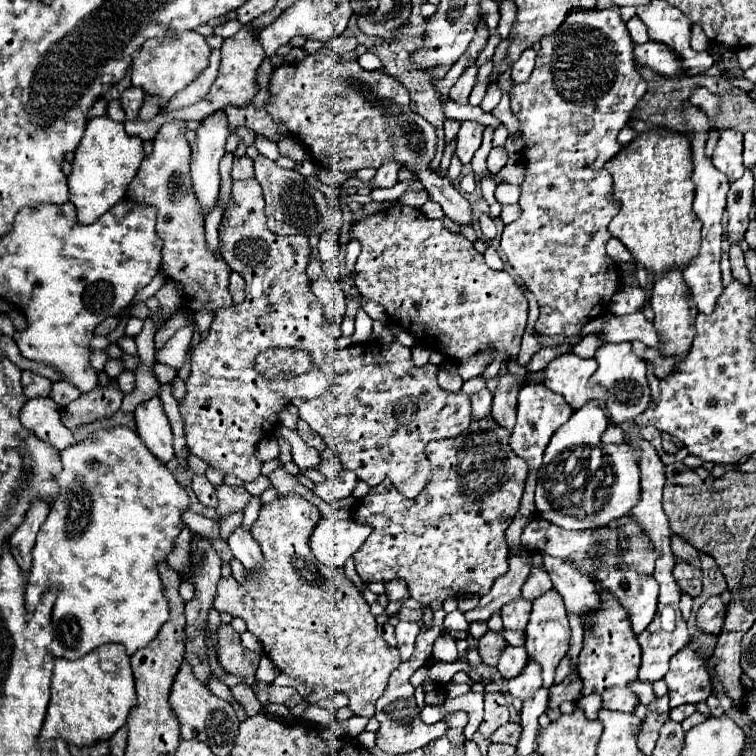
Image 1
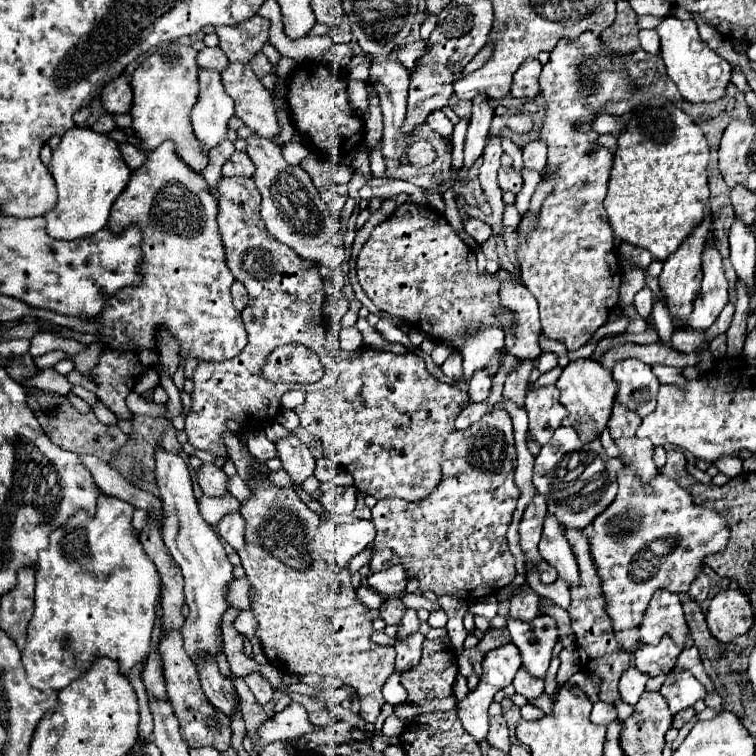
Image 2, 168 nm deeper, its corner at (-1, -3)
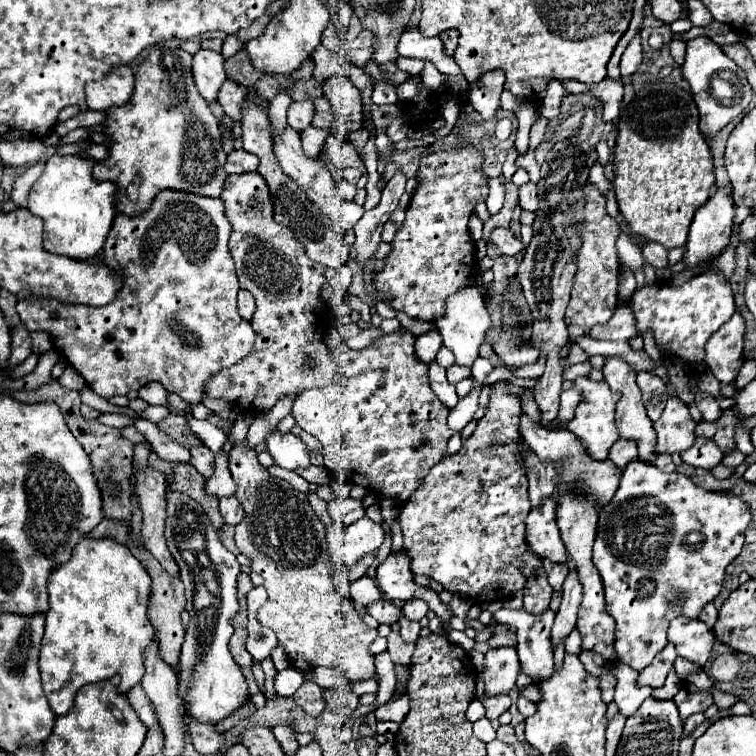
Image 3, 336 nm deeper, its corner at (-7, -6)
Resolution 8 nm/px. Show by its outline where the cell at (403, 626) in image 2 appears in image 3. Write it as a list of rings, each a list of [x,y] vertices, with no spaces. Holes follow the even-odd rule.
[[[409,599],[407,603],[403,603],[403,611],[411,621],[421,621],[427,615],[429,607],[423,599]]]

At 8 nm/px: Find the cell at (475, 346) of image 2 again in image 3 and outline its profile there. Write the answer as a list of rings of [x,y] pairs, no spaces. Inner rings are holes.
[[[465,287],[463,291],[459,291],[459,295],[447,297],[445,313],[443,313],[443,317],[439,317],[435,321],[435,325],[443,337],[443,345],[455,353],[457,365],[471,367],[475,363],[475,359],[479,357],[479,345],[487,339],[487,331],[491,325],[489,311],[485,309],[485,301],[483,301],[479,289],[477,287]]]

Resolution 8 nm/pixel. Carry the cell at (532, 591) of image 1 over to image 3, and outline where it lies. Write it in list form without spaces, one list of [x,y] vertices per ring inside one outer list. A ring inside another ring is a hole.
[[[543,559],[543,563],[545,563],[545,571],[547,571],[547,575],[549,575],[549,585],[551,585],[555,591],[561,591],[563,581],[565,581],[565,577],[567,577],[567,573],[569,573],[569,565],[555,563],[555,561],[547,561],[547,559]]]

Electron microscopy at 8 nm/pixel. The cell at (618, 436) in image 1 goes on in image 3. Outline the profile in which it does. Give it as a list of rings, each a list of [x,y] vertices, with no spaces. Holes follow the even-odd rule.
[[[633,461],[627,465],[619,489],[615,493],[615,499],[611,499],[611,503],[607,503],[607,507],[603,507],[599,511],[599,523],[597,523],[597,539],[593,545],[593,565],[597,567],[601,581],[603,581],[603,593],[605,593],[605,601],[607,601],[607,613],[615,619],[615,661],[617,663],[625,663],[637,671],[643,671],[653,657],[665,647],[667,643],[667,627],[671,623],[671,619],[683,615],[683,617],[691,617],[697,619],[699,613],[703,611],[703,607],[711,601],[715,601],[715,597],[721,593],[721,585],[723,585],[723,577],[725,577],[725,567],[737,559],[737,555],[741,553],[743,547],[743,533],[747,529],[751,521],[751,509],[747,507],[747,503],[743,503],[739,497],[723,493],[723,491],[709,491],[703,487],[697,487],[689,477],[681,475],[681,473],[663,473],[653,465],[647,465],[643,461]]]

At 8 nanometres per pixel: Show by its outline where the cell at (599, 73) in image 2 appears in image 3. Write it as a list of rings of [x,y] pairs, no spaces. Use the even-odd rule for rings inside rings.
[[[591,183],[585,185],[585,223],[579,225],[583,233],[583,245],[577,255],[577,275],[573,281],[571,301],[567,305],[567,323],[583,327],[587,333],[597,323],[607,323],[617,309],[617,281],[619,281],[619,259],[617,259],[617,237],[619,225],[605,211],[605,197]]]

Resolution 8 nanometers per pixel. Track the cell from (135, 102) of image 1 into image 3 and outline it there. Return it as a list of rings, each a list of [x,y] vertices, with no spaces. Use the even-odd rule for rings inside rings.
[[[129,65],[115,67],[115,71],[107,73],[101,81],[87,83],[85,99],[87,107],[95,111],[105,111],[109,107],[125,105],[133,93],[133,69]]]

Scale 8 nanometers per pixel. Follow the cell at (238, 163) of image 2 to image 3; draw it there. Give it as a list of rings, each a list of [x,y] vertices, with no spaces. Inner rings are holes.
[[[235,149],[233,153],[227,155],[227,163],[225,163],[225,171],[231,173],[249,173],[249,171],[257,171],[257,163],[259,159],[243,149]]]

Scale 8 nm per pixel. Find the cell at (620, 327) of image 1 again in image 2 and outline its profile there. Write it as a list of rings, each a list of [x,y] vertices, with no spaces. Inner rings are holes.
[[[675,330],[669,346],[679,352],[695,352],[699,346],[703,346],[703,336],[693,330]]]

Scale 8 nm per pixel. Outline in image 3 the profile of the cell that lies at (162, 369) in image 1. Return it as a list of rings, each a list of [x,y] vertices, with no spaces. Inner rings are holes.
[[[149,405],[149,407],[141,413],[141,417],[147,419],[147,421],[151,421],[151,423],[159,423],[159,419],[165,419],[167,415],[169,415],[169,409],[167,409],[167,407],[155,407],[155,405]]]

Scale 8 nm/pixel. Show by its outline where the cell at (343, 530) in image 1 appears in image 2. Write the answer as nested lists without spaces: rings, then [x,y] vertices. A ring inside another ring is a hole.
[[[331,516],[319,528],[319,542],[323,558],[337,568],[345,568],[349,560],[365,550],[375,540],[375,528],[371,520],[357,516]]]

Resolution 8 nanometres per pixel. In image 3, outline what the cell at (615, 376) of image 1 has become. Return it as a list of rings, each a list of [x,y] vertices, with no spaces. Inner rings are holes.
[[[639,371],[637,385],[643,393],[643,403],[645,403],[645,409],[649,413],[649,419],[657,421],[659,415],[663,413],[665,403],[667,403],[667,389],[665,389],[663,379],[659,379],[647,371]]]

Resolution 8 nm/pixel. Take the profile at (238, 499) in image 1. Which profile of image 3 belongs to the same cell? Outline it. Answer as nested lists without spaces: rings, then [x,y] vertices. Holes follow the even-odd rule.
[[[197,445],[191,447],[191,461],[189,461],[205,479],[209,479],[213,475],[215,463],[213,463],[213,453],[205,447],[205,445]]]

